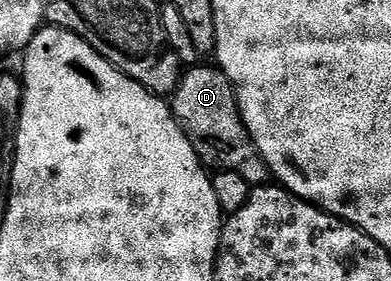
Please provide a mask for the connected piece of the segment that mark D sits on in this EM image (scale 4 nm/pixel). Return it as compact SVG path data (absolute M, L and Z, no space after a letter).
M206 63L188 68L180 76L175 92L170 94L169 104L181 131L185 131L193 151L208 170L237 171L237 175L241 175L241 179L245 179L252 187L268 184L265 159L261 159L253 139L247 134L239 114L235 90L219 68Z

